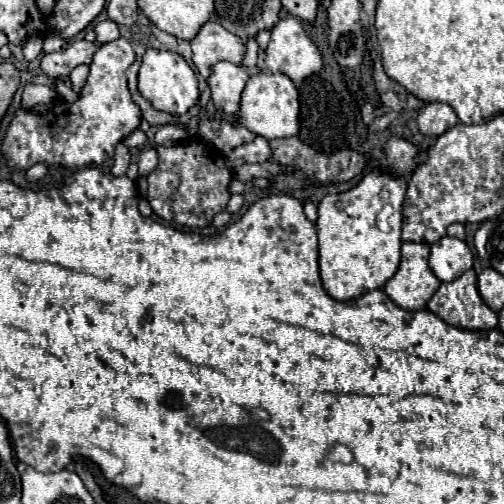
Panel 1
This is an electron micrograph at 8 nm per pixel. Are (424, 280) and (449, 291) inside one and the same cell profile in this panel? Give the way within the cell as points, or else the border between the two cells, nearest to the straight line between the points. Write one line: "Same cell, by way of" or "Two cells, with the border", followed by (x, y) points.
Two cells, with the border (427, 309), (427, 305), (430, 301), (430, 298), (432, 298), (432, 296), (436, 293), (436, 290), (438, 290), (441, 283)

